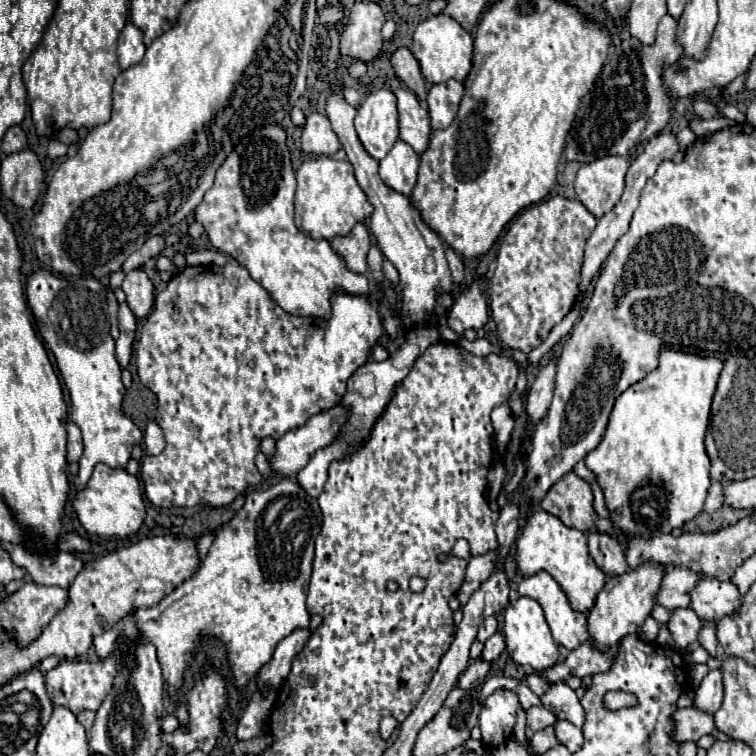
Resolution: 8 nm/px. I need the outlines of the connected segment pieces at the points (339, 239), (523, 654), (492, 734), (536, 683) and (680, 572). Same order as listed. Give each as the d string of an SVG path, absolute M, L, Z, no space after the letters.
M358 222L350 234L346 236L336 236L330 240L330 244L334 246L336 252L340 252L346 262L348 268L352 272L358 274L368 274L368 264L366 264L366 256L370 250L370 234L364 222Z
M518 598L516 602L512 602L506 612L504 612L504 628L502 628L504 636L506 636L506 650L512 656L512 660L528 670L546 670L552 668L556 664L558 658L558 644L554 642L550 628L546 624L542 606L532 600L532 598Z
M496 690L488 696L480 712L482 742L488 748L500 746L512 738L518 708L518 694L512 690Z
M532 672L526 675L524 683L531 689L537 696L542 696L542 694L546 694L548 692L548 688L550 688L550 682L544 678L544 676L539 676Z
M674 566L664 576L664 586L660 586L660 594L656 596L656 602L666 606L668 610L688 608L690 606L690 592L696 588L696 584L702 578L704 578L702 572Z

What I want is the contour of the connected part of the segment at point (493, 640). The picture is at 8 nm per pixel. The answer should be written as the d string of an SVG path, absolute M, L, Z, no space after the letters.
M496 632L494 636L490 636L484 644L484 652L482 652L482 658L488 658L490 662L498 660L498 656L502 654L504 650L504 636L500 632Z

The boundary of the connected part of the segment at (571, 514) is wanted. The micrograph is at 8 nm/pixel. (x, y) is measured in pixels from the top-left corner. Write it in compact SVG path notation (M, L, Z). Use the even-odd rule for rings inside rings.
M574 472L564 474L542 498L540 506L558 516L566 526L588 532L604 530L612 534L612 522L608 518L598 518L592 506L592 492L588 482L578 478Z

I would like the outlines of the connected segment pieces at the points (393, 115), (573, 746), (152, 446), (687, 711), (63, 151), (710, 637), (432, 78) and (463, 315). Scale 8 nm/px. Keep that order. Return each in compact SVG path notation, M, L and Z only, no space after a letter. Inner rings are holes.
M376 90L362 102L356 114L356 132L366 152L382 160L398 140L396 96L390 90Z
M558 720L556 724L556 738L570 750L570 752L576 752L580 750L584 738L582 738L582 730L576 728L574 724L570 724L568 720Z
M150 422L144 432L146 454L160 454L164 450L164 446L166 446L166 442L164 442L164 434L162 434L160 426L156 422Z
M680 708L672 716L676 722L674 738L678 742L698 742L704 734L714 732L714 716L698 708Z
M51 140L48 142L47 157L51 160L67 155L67 151L68 146L57 140Z
M704 626L704 628L700 630L700 634L698 634L698 642L696 642L696 646L704 646L704 648L708 650L710 656L716 656L716 654L718 654L718 640L716 640L716 632L714 632L714 628Z
M436 14L422 20L414 30L414 44L412 52L420 58L420 68L424 78L430 84L446 82L450 78L464 80L472 68L472 54L474 54L474 40L470 32L466 32L454 18L446 14Z
M482 278L474 280L464 292L458 294L454 306L448 312L448 326L456 332L462 334L468 328L482 328L488 320L488 310L486 310L486 294L482 290Z

